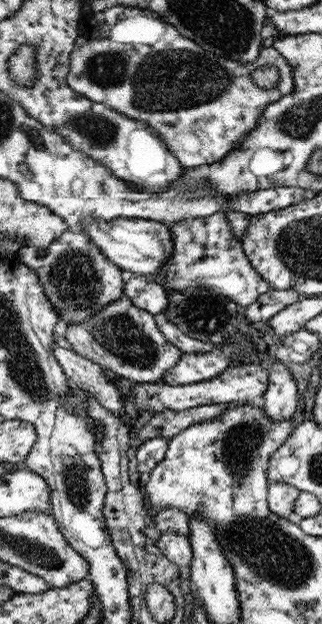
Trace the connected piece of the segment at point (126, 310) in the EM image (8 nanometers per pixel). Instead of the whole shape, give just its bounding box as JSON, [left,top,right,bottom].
[64,296,183,383]

